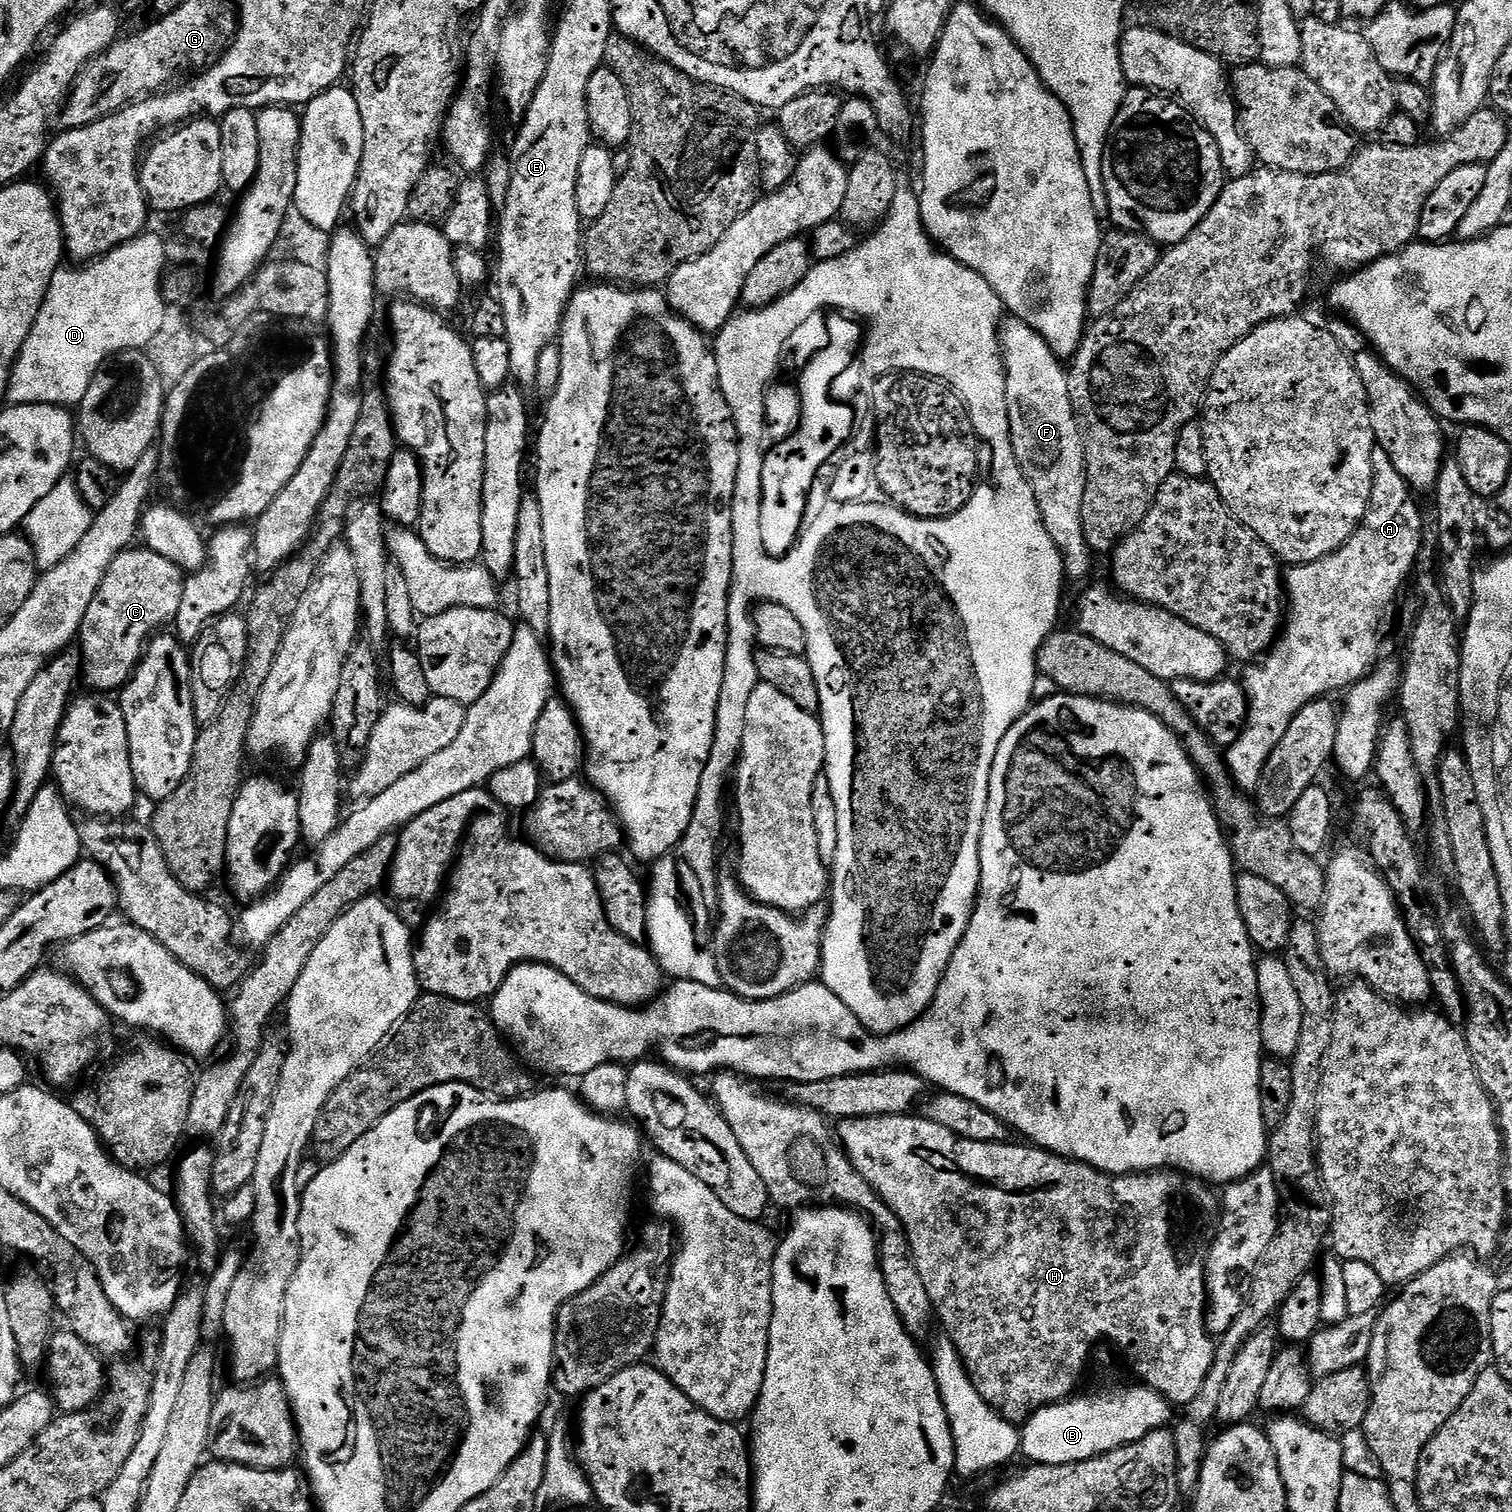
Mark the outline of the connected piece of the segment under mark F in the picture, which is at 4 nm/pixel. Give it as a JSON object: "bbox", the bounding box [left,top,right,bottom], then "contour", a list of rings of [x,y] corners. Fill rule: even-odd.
{"bbox":[998,318,1090,562],"contour":[[[1015,318],[1005,319],[1001,323],[998,329],[998,351],[1003,356],[1004,364],[1008,415],[1006,440],[1012,443],[1011,459],[1028,483],[1046,534],[1050,536],[1054,546],[1058,546],[1060,555],[1068,562],[1084,560],[1090,556],[1088,543],[1084,540],[1081,514],[1084,497],[1084,444],[1080,440],[1080,427],[1076,424],[1076,415],[1070,402],[1065,365],[1060,365],[1061,357],[1052,351],[1052,347],[1030,325]]]}

